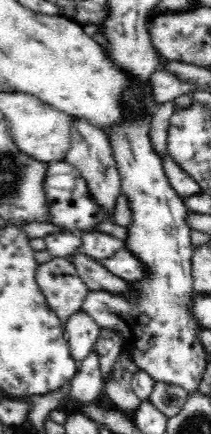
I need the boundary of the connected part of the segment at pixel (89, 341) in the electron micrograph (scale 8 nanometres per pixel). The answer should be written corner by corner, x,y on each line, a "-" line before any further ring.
78,310
65,322
63,330
69,351
78,365
95,349
100,329
101,326
83,310

